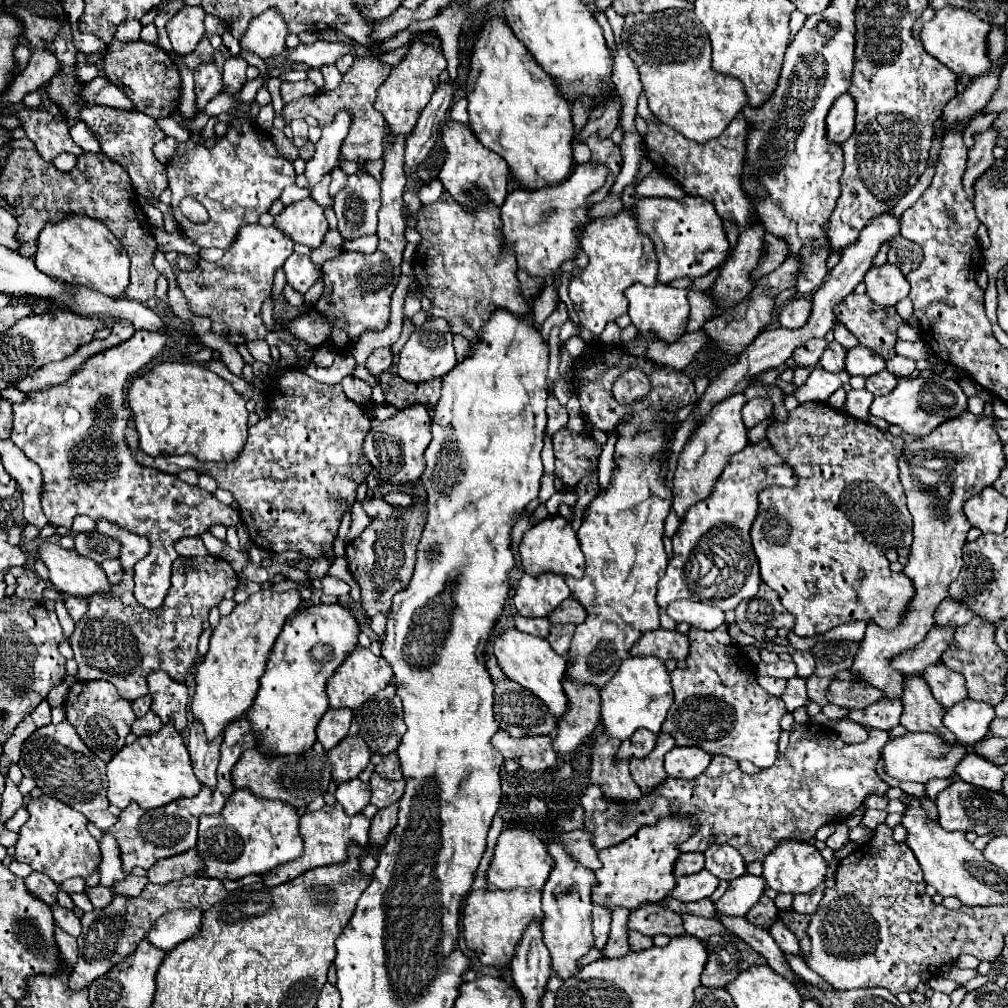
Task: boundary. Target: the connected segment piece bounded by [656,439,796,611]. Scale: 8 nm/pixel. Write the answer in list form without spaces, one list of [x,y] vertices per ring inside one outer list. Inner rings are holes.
[[[766,439],[756,445],[746,445],[746,449],[730,457],[730,463],[724,467],[724,473],[716,481],[712,495],[688,509],[676,535],[672,537],[674,555],[666,567],[666,575],[658,583],[658,595],[656,595],[658,607],[666,609],[670,601],[690,599],[690,601],[712,603],[722,611],[732,611],[740,601],[754,599],[760,585],[760,571],[748,531],[758,511],[758,493],[770,485],[792,487],[794,483],[796,483],[794,471],[790,471],[790,467],[782,463],[778,453],[770,451],[770,443]],[[702,547],[706,547],[706,553],[712,555],[712,559],[716,561],[722,559],[726,567],[726,571],[720,577],[716,577],[714,583],[708,587],[702,587],[700,581],[694,581],[698,575],[696,567],[700,569],[696,555],[698,549]],[[730,579],[734,581],[732,583],[734,589],[728,587]]]

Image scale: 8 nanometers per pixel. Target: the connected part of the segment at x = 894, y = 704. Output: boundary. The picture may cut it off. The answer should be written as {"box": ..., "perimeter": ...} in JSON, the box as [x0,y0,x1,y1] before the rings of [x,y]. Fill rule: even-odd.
{"box":[848,699,902,731],"perimeter":[[[880,699],[874,705],[868,705],[866,709],[860,711],[850,711],[848,719],[870,727],[870,729],[884,729],[890,731],[892,727],[896,727],[900,723],[900,715],[902,715],[902,701],[894,701],[894,699]]]}

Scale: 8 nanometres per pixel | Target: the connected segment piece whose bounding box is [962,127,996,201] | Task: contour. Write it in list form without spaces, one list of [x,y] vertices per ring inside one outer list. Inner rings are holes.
[[[990,127],[988,131],[984,133],[976,133],[974,135],[974,141],[976,145],[968,151],[968,165],[966,165],[966,173],[962,177],[962,183],[964,183],[964,191],[968,195],[968,199],[972,201],[974,199],[974,185],[976,181],[990,169],[990,165],[994,165],[994,155],[992,155],[992,149],[994,149],[994,139],[996,139],[996,133],[994,129]]]

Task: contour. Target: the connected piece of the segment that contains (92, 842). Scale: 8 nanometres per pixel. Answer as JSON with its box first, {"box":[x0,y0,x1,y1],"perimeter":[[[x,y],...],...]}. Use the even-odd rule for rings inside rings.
{"box":[16,795,100,883],"perimeter":[[[42,795],[26,805],[30,819],[22,825],[16,843],[16,861],[28,863],[34,871],[46,873],[52,881],[62,883],[70,877],[88,877],[100,865],[100,845],[88,831],[82,813],[62,805],[62,801]]]}

